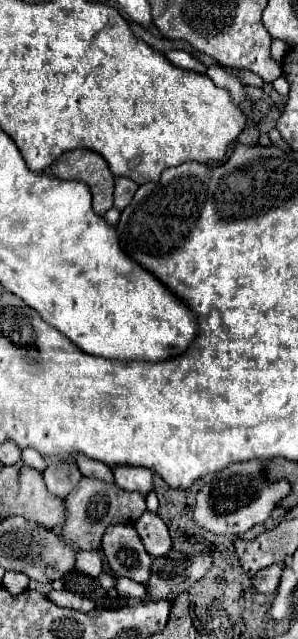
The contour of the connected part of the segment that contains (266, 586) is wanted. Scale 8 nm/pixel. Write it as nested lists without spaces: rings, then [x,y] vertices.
[[[270,565],[270,567],[266,567],[266,569],[262,569],[262,571],[256,573],[254,587],[260,593],[274,595],[276,589],[278,589],[278,583],[280,583],[280,575],[282,575],[282,565]]]

